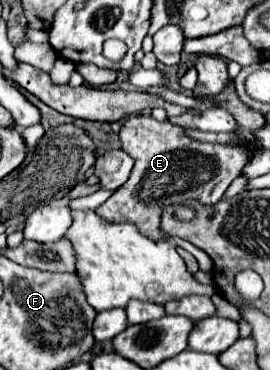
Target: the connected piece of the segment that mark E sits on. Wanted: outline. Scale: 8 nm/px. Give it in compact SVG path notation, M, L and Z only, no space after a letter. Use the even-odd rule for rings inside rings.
M132 116L124 122L120 130L120 142L122 150L134 158L134 168L124 186L120 186L102 206L96 208L96 214L104 218L106 222L116 222L120 224L122 218L124 222L132 222L144 236L158 240L158 238L168 238L162 232L152 232L154 228L160 228L160 218L162 210L168 204L184 204L188 200L198 200L202 204L216 204L226 188L232 184L232 180L242 172L244 162L248 162L248 150L240 146L224 146L224 144L200 144L196 140L190 140L182 130L172 124L170 120L158 122L152 116Z

